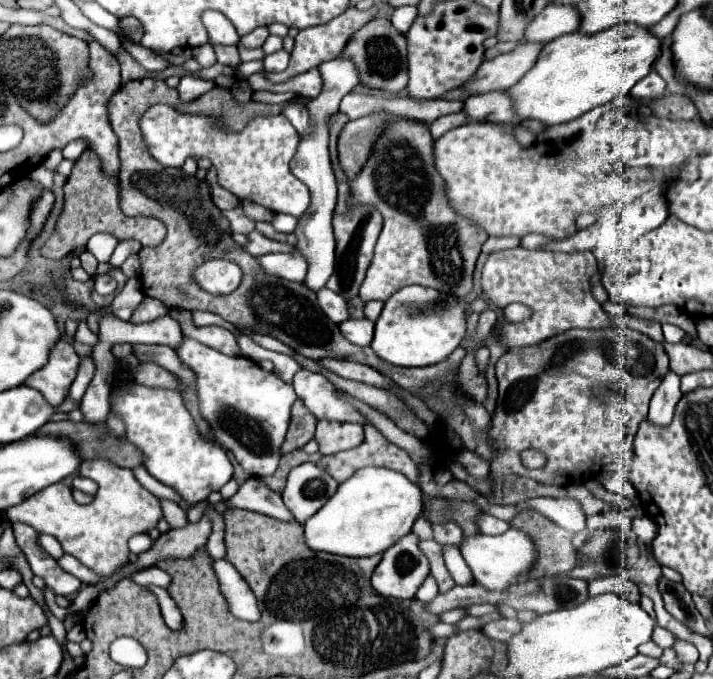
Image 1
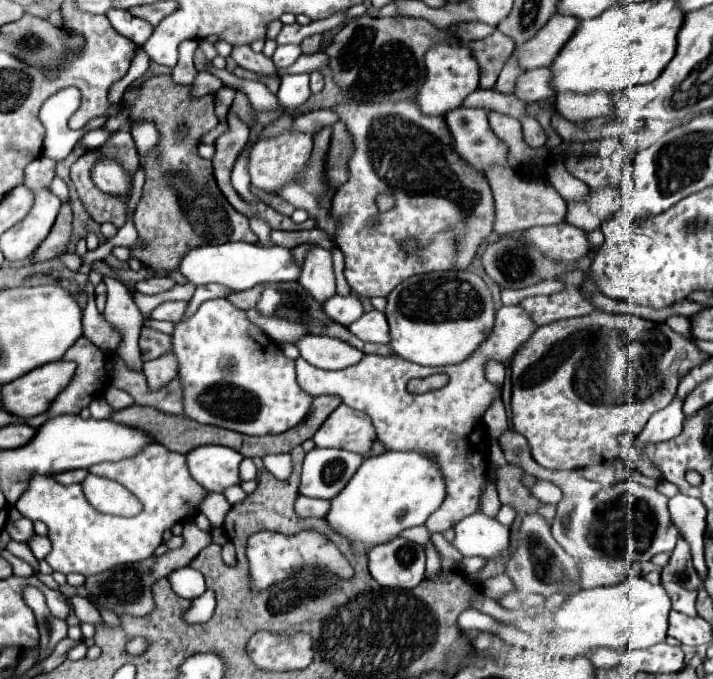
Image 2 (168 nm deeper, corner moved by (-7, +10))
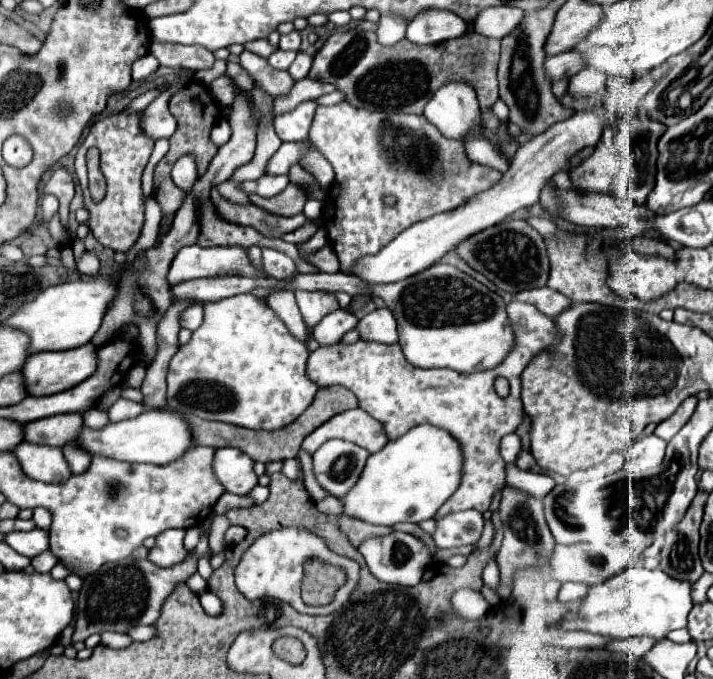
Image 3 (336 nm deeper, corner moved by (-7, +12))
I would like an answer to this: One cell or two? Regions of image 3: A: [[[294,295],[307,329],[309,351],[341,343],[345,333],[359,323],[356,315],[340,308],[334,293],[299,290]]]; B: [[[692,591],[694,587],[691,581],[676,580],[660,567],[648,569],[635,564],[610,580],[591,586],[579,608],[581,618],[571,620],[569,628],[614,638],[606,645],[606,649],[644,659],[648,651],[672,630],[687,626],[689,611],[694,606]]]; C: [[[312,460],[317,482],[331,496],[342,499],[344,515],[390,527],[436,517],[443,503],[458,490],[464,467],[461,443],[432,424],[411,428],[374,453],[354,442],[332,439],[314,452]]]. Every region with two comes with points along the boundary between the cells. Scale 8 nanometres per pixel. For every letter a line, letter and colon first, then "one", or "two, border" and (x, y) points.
A: two, border (339, 307), (331, 311), (313, 329), (313, 337), (320, 346)
B: two, border (614, 640), (632, 635), (652, 636), (658, 640)
C: two, border (370, 453), (357, 482), (342, 499)

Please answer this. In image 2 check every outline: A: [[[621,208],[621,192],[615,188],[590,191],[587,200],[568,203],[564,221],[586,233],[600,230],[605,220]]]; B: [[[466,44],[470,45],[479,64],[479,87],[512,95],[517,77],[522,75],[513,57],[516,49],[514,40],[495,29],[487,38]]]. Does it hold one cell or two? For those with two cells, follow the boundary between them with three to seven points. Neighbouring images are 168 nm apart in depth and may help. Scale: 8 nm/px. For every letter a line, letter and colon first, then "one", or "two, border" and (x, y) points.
A: one
B: two, border (512, 57), (500, 69), (494, 83), (494, 88)

